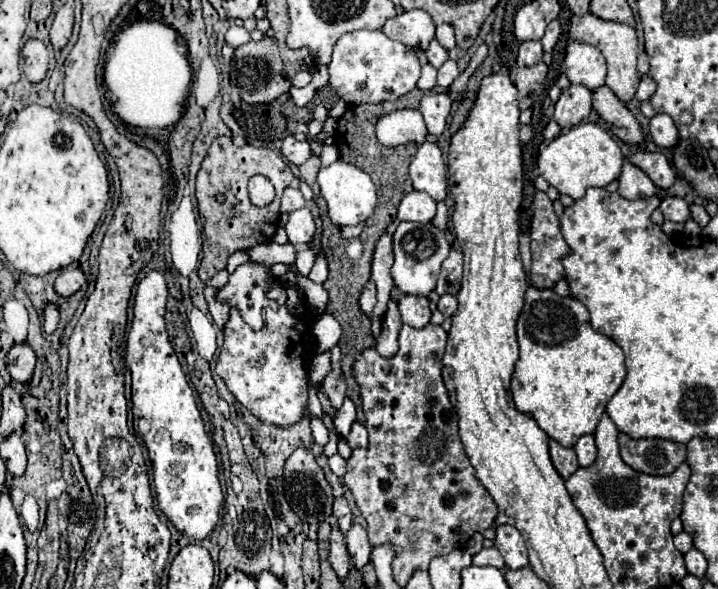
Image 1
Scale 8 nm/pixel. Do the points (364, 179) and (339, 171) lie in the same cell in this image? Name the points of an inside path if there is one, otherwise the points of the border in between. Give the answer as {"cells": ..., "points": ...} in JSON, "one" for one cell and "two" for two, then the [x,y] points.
{"cells":"one","points":[[352,179]]}

